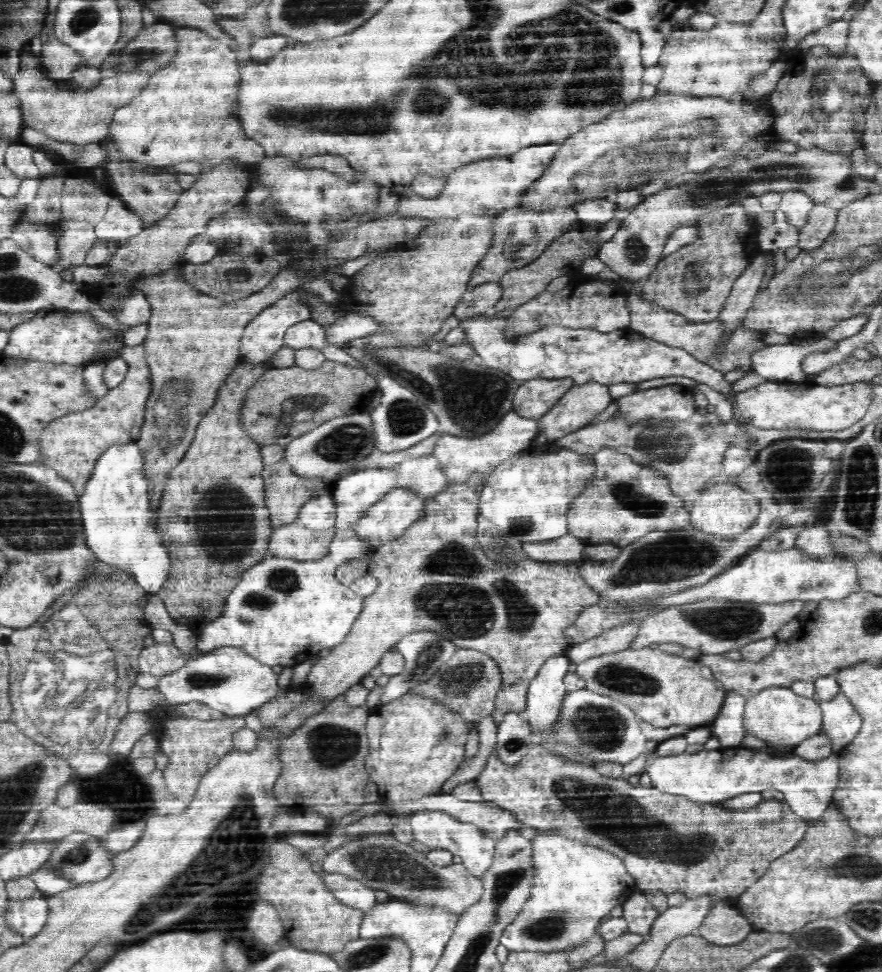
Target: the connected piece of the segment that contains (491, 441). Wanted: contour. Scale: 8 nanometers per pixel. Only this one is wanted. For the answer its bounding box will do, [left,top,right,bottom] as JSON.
[430,411,544,482]

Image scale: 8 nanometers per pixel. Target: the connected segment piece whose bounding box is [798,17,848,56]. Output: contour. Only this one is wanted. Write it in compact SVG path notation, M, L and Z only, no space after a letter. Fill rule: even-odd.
M848 17L837 20L830 28L823 28L822 32L814 32L814 36L807 36L798 44L798 48L810 50L818 46L826 49L832 56L844 56L846 36L848 36Z

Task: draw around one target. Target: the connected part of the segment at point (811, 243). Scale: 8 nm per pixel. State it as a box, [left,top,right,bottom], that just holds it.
[799,204,837,251]

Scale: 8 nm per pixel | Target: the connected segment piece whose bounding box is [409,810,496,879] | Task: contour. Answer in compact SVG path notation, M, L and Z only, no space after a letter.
M444 811L416 812L409 816L409 826L414 831L412 839L427 844L430 849L440 848L449 850L453 855L460 856L463 866L474 876L480 876L491 866L495 850L495 838L484 833L477 824L462 821Z

